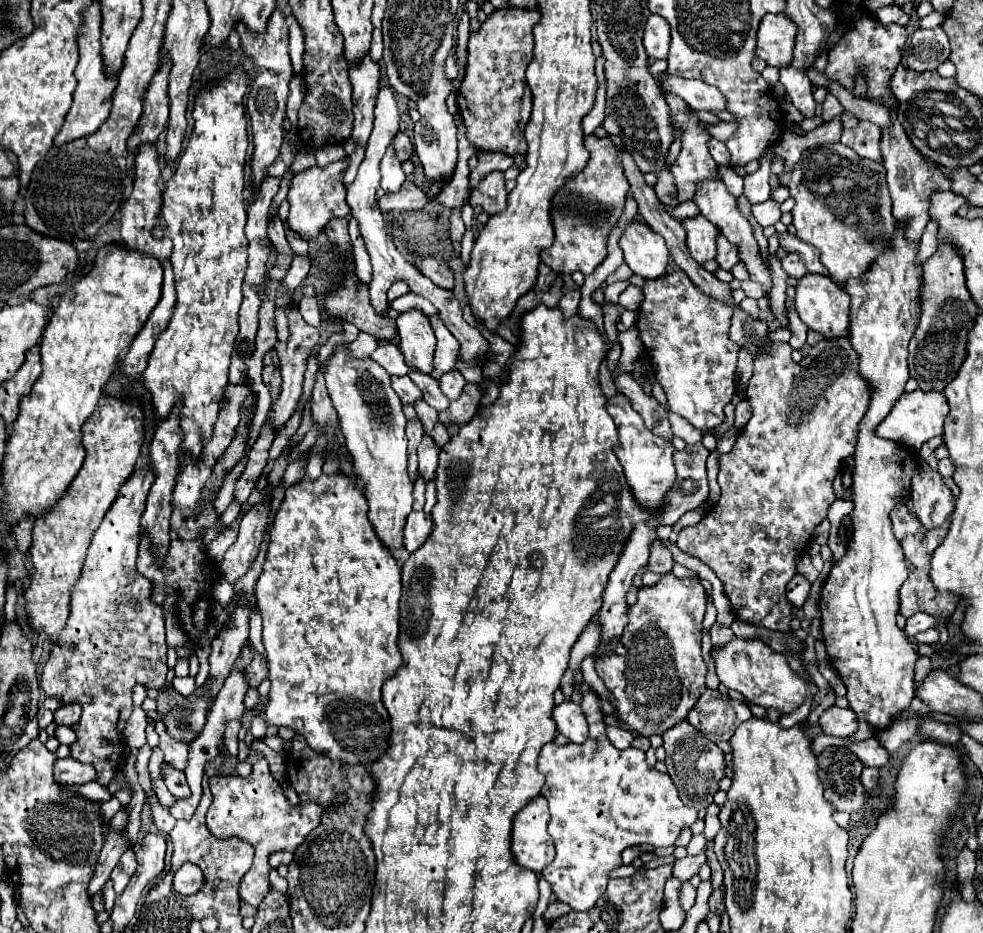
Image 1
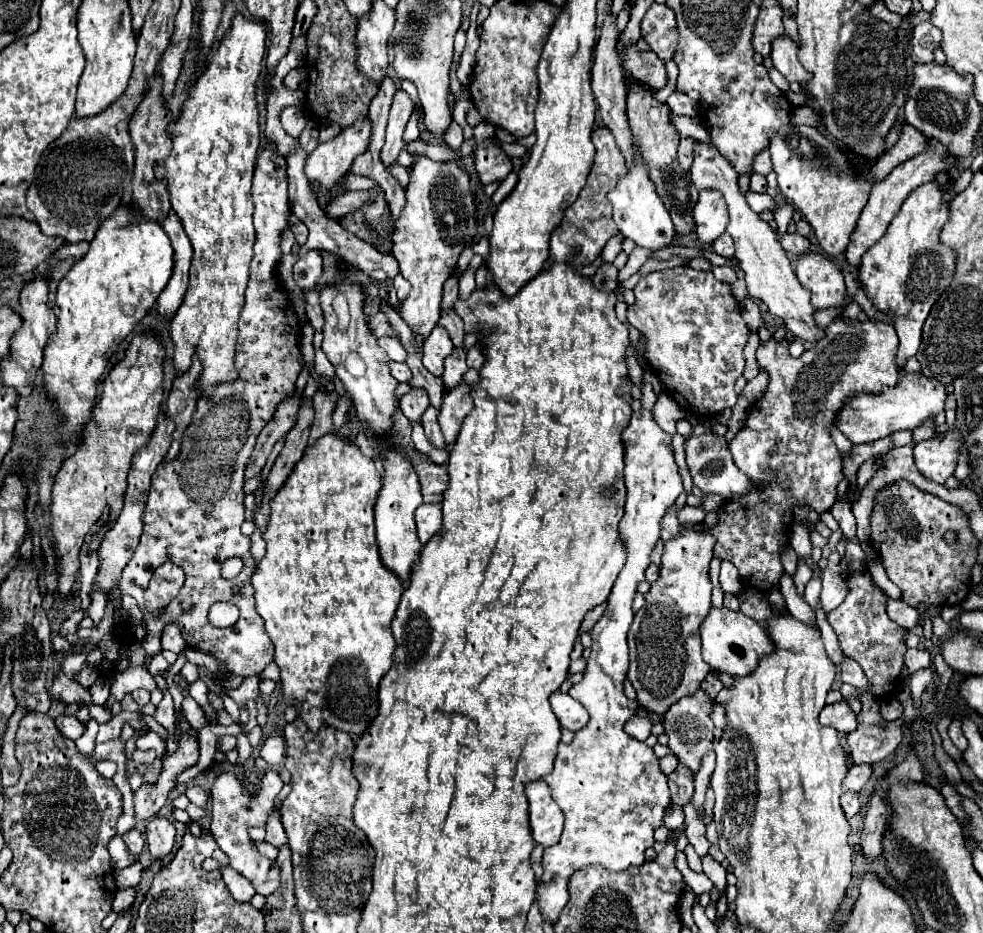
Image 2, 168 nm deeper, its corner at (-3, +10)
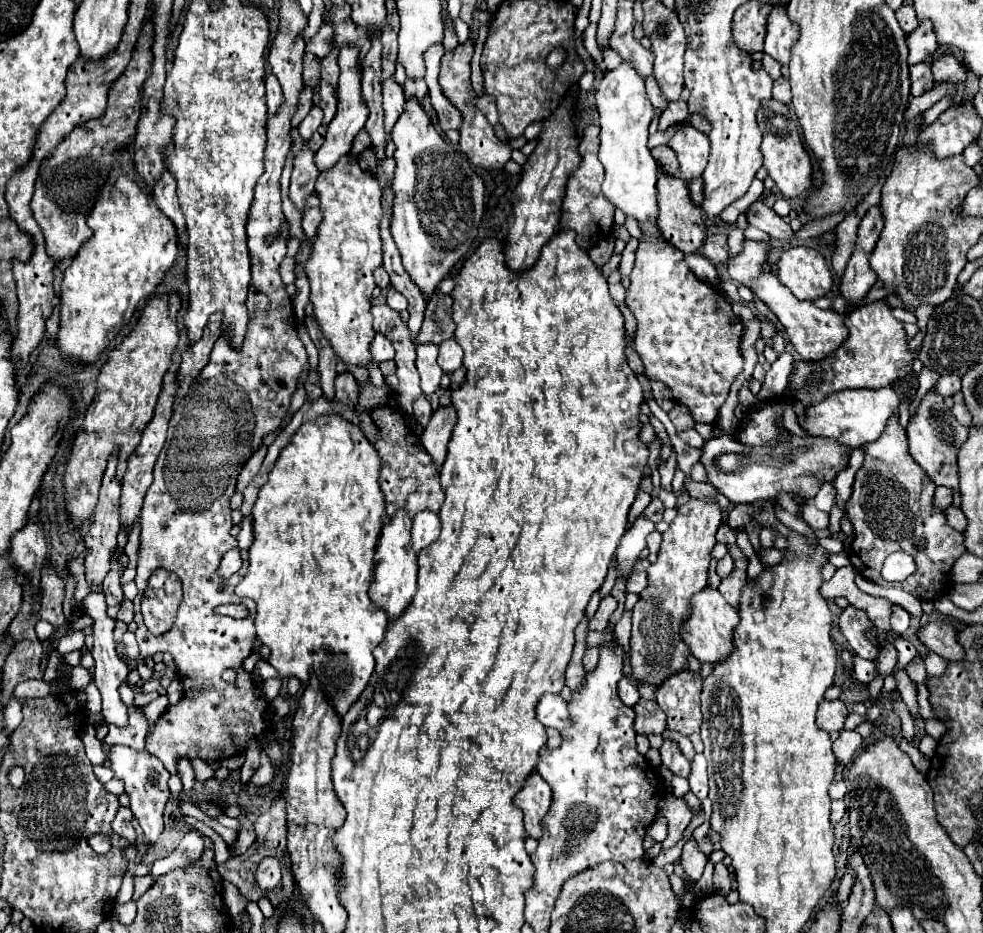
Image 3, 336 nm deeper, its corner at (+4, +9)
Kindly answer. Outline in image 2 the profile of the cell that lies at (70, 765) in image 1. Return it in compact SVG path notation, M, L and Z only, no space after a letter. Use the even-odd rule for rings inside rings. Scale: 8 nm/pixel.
M117 738L117 740L97 744L95 752L91 756L87 756L87 760L91 764L95 764L97 760L113 760L113 762L117 762L119 772L121 772L125 768L125 742L121 738Z

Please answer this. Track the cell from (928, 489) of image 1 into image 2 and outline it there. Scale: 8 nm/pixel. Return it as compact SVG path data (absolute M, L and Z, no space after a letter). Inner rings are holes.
M955 428L947 432L943 438L929 438L915 446L915 464L925 478L931 478L939 484L945 484L947 478L953 476L959 460L959 452L965 440L961 432Z

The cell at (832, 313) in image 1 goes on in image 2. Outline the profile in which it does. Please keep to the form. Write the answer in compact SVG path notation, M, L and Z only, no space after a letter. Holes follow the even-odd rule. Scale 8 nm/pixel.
M807 252L799 256L795 274L801 286L811 290L811 304L817 310L843 306L847 292L843 272L829 258L817 252Z

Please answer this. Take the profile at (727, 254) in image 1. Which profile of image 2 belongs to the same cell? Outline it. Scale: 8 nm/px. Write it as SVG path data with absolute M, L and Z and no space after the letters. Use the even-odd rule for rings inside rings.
M729 232L721 234L721 236L713 242L713 250L715 250L719 256L723 256L723 258L733 258L733 254L735 254L735 246L733 246L733 238L731 238L731 234L729 234Z

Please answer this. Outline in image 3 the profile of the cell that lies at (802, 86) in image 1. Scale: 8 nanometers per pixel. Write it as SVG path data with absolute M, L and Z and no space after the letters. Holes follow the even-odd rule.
M772 7L768 19L768 33L764 41L764 53L776 59L780 65L790 63L792 45L798 39L798 27L794 27L782 7Z

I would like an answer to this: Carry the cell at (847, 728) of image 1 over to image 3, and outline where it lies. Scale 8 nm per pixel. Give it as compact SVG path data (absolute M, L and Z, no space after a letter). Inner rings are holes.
M836 699L836 701L822 701L818 707L818 715L816 715L816 725L828 733L832 731L842 731L844 729L844 721L848 717L848 709L846 705Z

